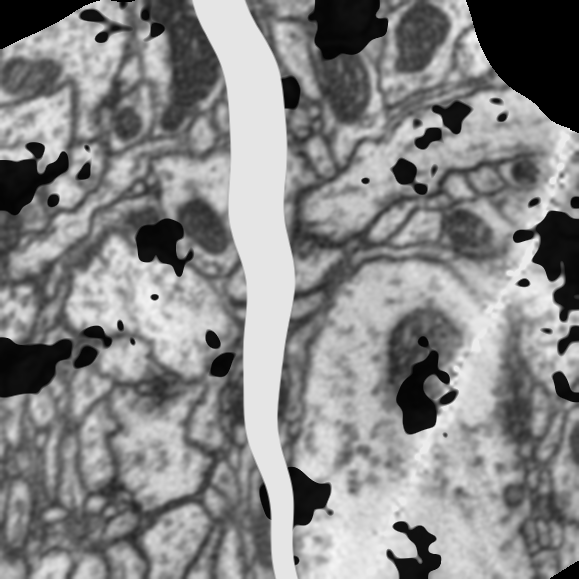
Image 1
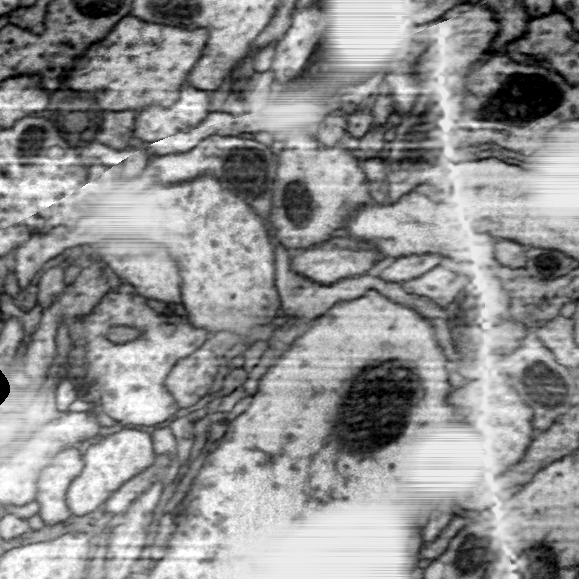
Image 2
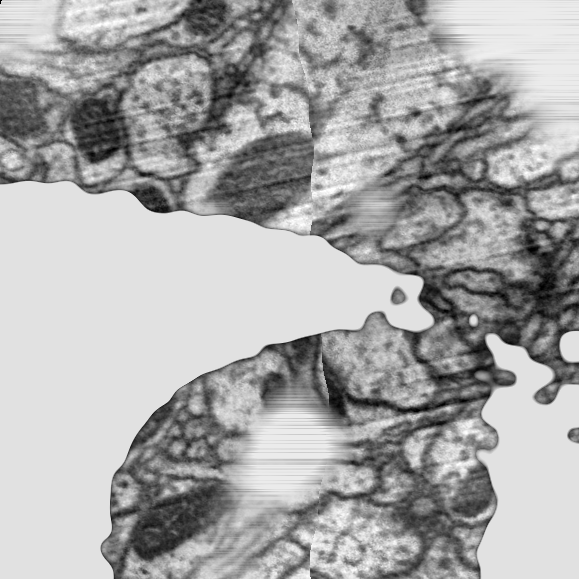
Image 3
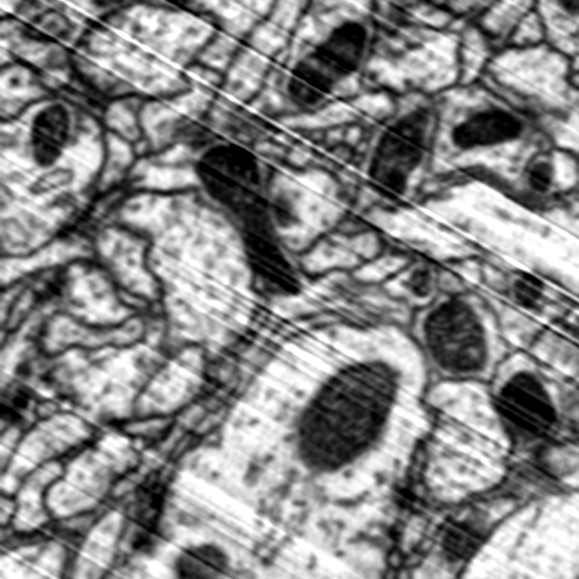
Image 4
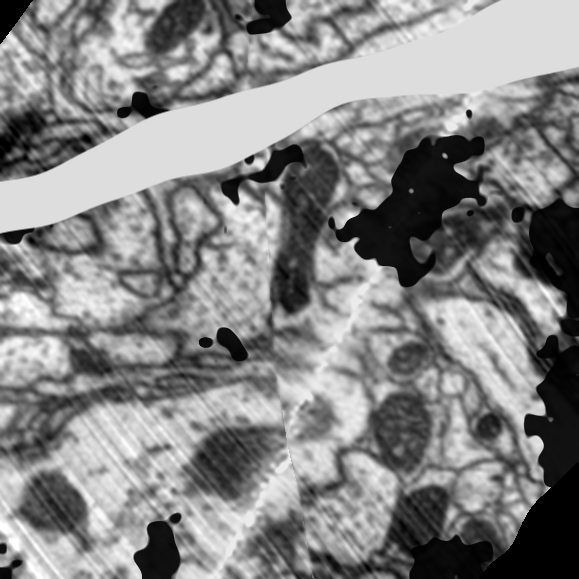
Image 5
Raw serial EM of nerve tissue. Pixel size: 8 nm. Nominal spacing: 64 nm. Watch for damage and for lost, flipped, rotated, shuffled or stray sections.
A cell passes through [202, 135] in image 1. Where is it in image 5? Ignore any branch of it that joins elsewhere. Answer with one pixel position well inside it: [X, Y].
[372, 198]

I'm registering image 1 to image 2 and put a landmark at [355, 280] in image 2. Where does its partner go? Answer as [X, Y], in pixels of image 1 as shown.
[344, 263]

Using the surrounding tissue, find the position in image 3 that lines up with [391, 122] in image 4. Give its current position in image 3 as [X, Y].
[143, 441]

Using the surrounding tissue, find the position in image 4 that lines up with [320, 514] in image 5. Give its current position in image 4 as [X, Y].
[441, 460]

